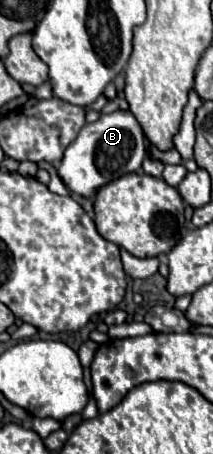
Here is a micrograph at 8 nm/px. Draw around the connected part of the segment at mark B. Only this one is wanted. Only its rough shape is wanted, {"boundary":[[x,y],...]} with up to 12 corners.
{"boundary":[[129,111],[87,123],[57,175],[81,197],[137,173],[145,135]]}

